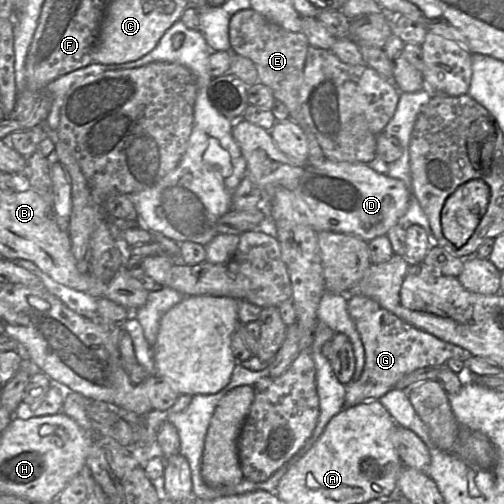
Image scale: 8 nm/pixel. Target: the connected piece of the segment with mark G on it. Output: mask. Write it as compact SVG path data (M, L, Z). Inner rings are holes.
M356 292L347 296L349 315L354 321L364 345L365 365L359 379L346 386L345 407L379 400L396 388L401 378L417 369L443 366L451 358L465 362L472 357L468 350L416 328L368 296Z

